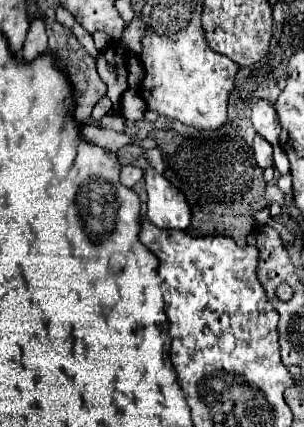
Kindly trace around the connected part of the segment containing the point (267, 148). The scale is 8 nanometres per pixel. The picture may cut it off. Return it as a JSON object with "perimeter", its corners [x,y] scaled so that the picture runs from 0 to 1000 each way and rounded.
{"perimeter":[[[839,321],[839,330],[832,330],[832,354],[839,354],[839,372],[845,372],[845,386],[859,391],[859,396],[872,396],[872,391],[891,391],[898,386],[898,349],[891,349],[891,340],[865,326],[865,321]]]}

